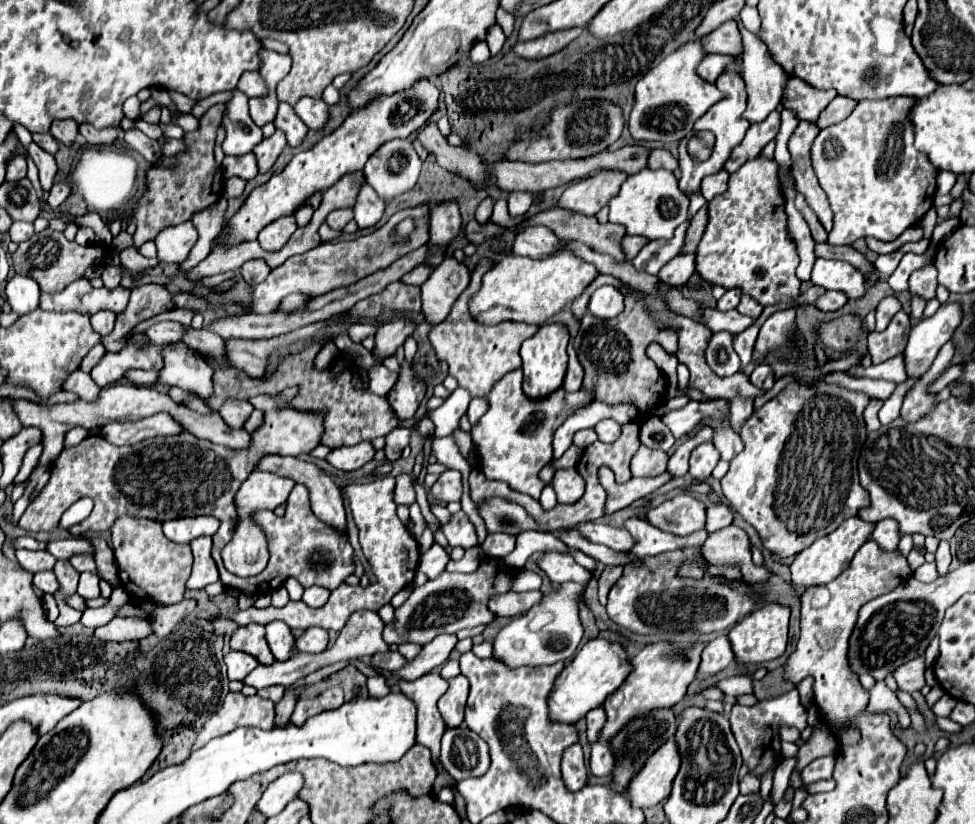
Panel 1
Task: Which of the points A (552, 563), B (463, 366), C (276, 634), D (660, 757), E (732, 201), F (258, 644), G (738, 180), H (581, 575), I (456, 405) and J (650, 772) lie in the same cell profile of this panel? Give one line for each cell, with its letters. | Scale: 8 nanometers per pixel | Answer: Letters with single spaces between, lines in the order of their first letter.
A H
B
C
D J
E G
F
I

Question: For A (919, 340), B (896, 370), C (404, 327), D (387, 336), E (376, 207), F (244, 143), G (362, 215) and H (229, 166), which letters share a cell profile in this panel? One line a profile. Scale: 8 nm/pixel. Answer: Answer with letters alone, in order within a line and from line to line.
A
B
C D
E G
F
H

